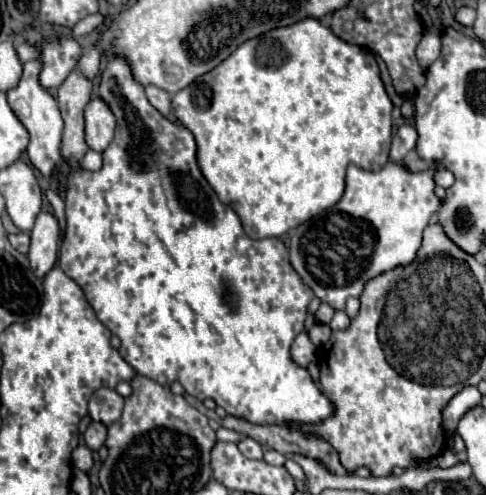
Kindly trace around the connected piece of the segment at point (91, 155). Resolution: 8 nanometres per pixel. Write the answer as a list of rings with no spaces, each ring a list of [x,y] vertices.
[[[90,149],[90,151],[86,153],[86,157],[82,159],[82,167],[88,169],[88,171],[98,171],[98,169],[102,167],[102,153]]]

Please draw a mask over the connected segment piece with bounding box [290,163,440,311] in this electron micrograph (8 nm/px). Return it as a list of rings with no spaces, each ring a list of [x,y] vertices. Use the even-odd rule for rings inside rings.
[[[386,163],[380,171],[364,171],[350,165],[346,171],[346,189],[342,199],[318,217],[296,227],[290,235],[290,263],[302,283],[310,287],[322,303],[328,303],[334,311],[338,311],[344,309],[348,297],[360,297],[364,285],[376,275],[400,265],[410,265],[420,249],[424,227],[440,207],[440,199],[434,195],[436,183],[432,175],[434,167],[424,173],[410,173],[400,163]]]

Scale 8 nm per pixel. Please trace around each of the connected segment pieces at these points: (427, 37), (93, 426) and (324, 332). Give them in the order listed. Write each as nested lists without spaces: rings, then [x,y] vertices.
[[[428,31],[424,33],[422,41],[416,47],[416,57],[422,69],[426,69],[430,63],[434,63],[440,55],[440,33],[436,31]]]
[[[90,423],[84,433],[84,441],[86,441],[88,449],[98,451],[106,441],[106,427],[102,423]]]
[[[316,323],[310,331],[308,331],[308,335],[310,335],[310,341],[314,343],[314,345],[324,345],[324,341],[328,341],[328,337],[330,337],[330,333],[332,333],[332,329],[328,327],[328,325],[320,325],[320,323]]]

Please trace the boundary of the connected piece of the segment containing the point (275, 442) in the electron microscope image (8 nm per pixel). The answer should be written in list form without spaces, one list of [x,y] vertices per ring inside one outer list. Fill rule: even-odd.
[[[232,415],[226,417],[226,429],[244,433],[258,441],[260,445],[274,449],[286,457],[304,455],[320,461],[334,475],[348,475],[348,471],[344,471],[344,467],[340,465],[336,451],[326,441],[300,433],[298,429],[288,429],[286,425],[254,425]]]

